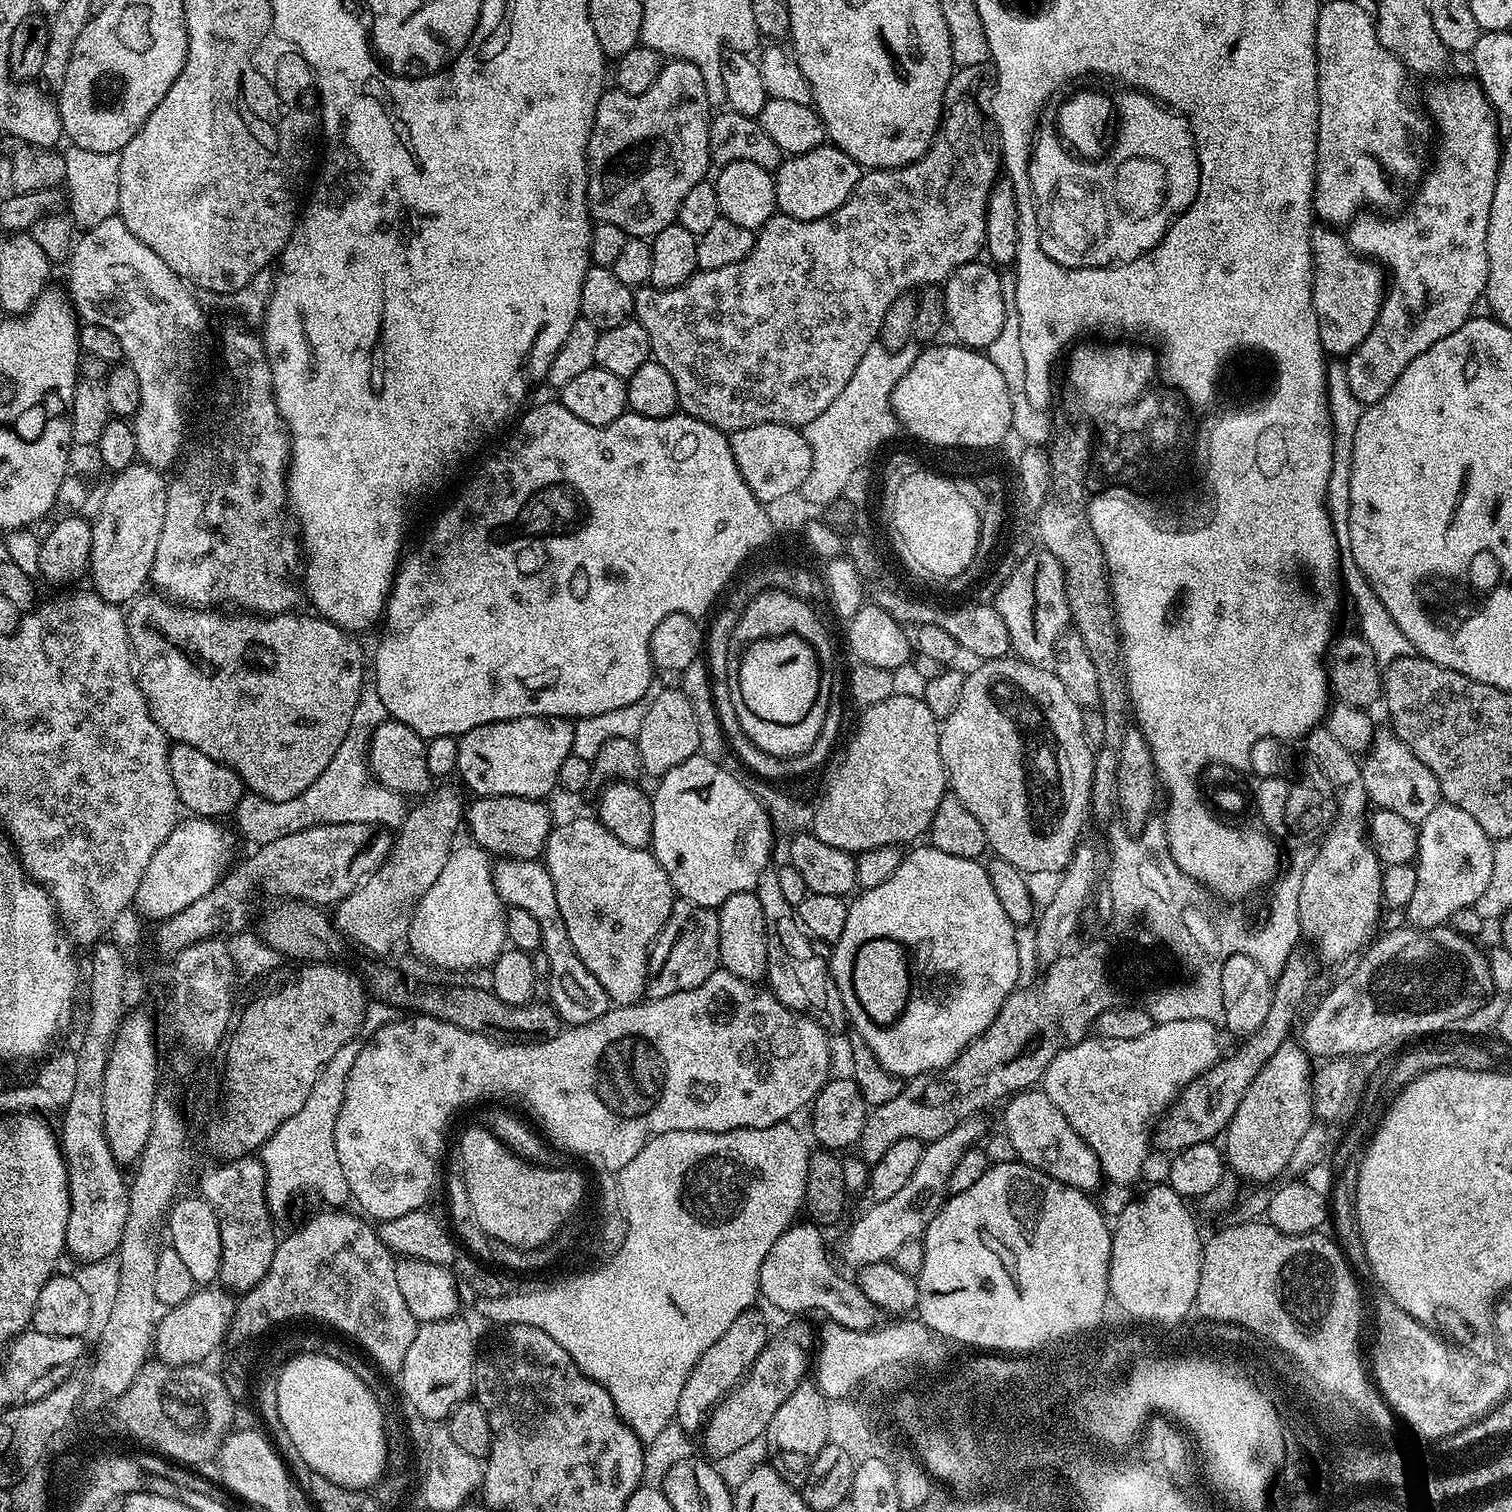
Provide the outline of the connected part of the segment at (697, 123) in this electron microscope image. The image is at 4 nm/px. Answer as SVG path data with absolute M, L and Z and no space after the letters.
M669 59L646 94L631 96L605 90L600 96L588 139L588 210L596 222L610 222L629 238L651 238L677 223L682 198L707 176L710 101L698 66L688 60Z

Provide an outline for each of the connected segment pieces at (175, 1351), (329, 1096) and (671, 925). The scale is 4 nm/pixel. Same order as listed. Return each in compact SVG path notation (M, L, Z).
M200 1286L180 1304L171 1305L165 1316L161 1315L155 1322L154 1356L161 1364L170 1366L186 1366L187 1364L204 1364L207 1356L229 1335L232 1316L236 1313L236 1300L233 1293L220 1286Z
M352 1046L340 1048L314 1082L302 1110L292 1118L286 1118L286 1122L282 1122L259 1149L258 1159L264 1165L266 1195L273 1213L286 1211L299 1192L317 1192L328 1206L349 1203L348 1183L338 1163L338 1150L334 1150L334 1122L344 1101L346 1078L350 1066L354 1066L356 1053L357 1049Z
M673 899L672 909L652 943L652 951L648 954L648 977L644 987L644 996L650 1000L670 998L670 994L678 994L686 990L694 990L710 978L720 968L720 943L718 942L718 926L720 913L715 908L703 908L689 900Z

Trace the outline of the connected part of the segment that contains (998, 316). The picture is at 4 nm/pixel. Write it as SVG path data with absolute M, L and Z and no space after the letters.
M991 263L963 264L944 281L944 305L946 324L957 341L965 348L987 350L998 338L1004 325L1004 299L1000 285L1000 272Z

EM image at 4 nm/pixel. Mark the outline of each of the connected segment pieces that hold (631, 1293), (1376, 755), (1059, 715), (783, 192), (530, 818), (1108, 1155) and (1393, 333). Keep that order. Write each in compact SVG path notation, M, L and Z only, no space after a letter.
M785 1122L785 1123L783 1123L783 1124L775 1124L775 1125L774 1125L774 1126L766 1126L766 1127L765 1127L765 1128L735 1128L735 1129L734 1129L734 1130L730 1130L730 1131L729 1131L729 1132L695 1132L695 1131L694 1131L694 1130L674 1130L674 1131L673 1131L673 1132L671 1132L671 1133L670 1133L670 1134L662 1134L662 1135L661 1135L661 1136L659 1136L659 1137L658 1137L658 1138L654 1138L654 1139L653 1139L653 1140L651 1140L651 1141L650 1141L650 1142L646 1142L646 1146L642 1146L642 1150L638 1150L638 1154L634 1154L634 1158L630 1158L630 1162L629 1162L629 1163L626 1163L626 1164L625 1164L625 1165L623 1165L623 1166L622 1166L622 1168L621 1168L621 1169L616 1169L616 1168L600 1168L600 1166L599 1166L599 1165L597 1165L597 1166L595 1166L595 1167L593 1167L593 1168L592 1168L592 1170L593 1170L593 1173L594 1173L594 1174L595 1174L595 1177L596 1177L596 1179L598 1179L598 1186L599 1186L599 1188L600 1188L600 1214L601 1214L601 1216L602 1216L602 1222L601 1222L601 1224L600 1224L600 1228L599 1228L599 1230L598 1230L598 1238L599 1238L599 1240L598 1240L598 1252L597 1252L597 1253L596 1253L596 1252L595 1252L595 1254L594 1254L594 1267L593 1267L593 1269L592 1269L592 1272L591 1272L591 1273L590 1273L590 1274L589 1274L589 1275L588 1275L588 1276L584 1276L584 1280L576 1280L576 1284L564 1284L564 1288L556 1288L556 1292L541 1292L541 1290L540 1290L540 1289L539 1289L539 1288L538 1288L538 1286L536 1286L536 1287L533 1287L533 1288L532 1288L532 1289L531 1289L531 1290L530 1290L530 1292L512 1292L512 1293L511 1293L511 1291L509 1291L509 1292L508 1292L508 1293L507 1293L507 1294L503 1294L503 1295L502 1295L502 1296L500 1296L500 1297L490 1297L490 1298L488 1298L488 1299L481 1299L481 1298L480 1298L480 1299L477 1299L477 1300L476 1300L476 1301L475 1301L475 1302L476 1302L476 1303L477 1303L477 1304L476 1304L476 1308L477 1308L477 1310L478 1310L478 1311L480 1311L480 1312L481 1312L481 1314L482 1314L482 1315L484 1315L484 1316L485 1316L485 1318L486 1318L486 1319L488 1319L488 1320L489 1320L489 1322L490 1322L490 1323L492 1323L492 1324L500 1324L500 1325L499 1325L499 1326L507 1326L507 1325L510 1325L510 1324L525 1324L525 1325L526 1325L526 1326L534 1326L534 1327L535 1327L535 1328L537 1328L537 1329L538 1329L538 1330L544 1330L544 1331L545 1331L545 1332L546 1332L546 1334L550 1334L550 1338L554 1338L554 1342L558 1342L558 1346L562 1346L562 1350L566 1350L566 1354L570 1354L570 1358L574 1358L574 1362L575 1362L575 1363L576 1363L576 1364L577 1364L577 1365L578 1365L578 1366L579 1366L579 1367L580 1367L580 1369L581 1369L581 1370L582 1370L582 1371L583 1371L583 1372L585 1372L585 1373L586 1373L586 1374L587 1374L587 1375L588 1375L588 1376L589 1376L589 1377L590 1377L590 1378L591 1378L591 1379L592 1379L592 1380L593 1380L593 1381L594 1381L594 1382L598 1382L598 1383L599 1383L599 1384L601 1384L601 1386L603 1386L603 1387L604 1387L604 1388L605 1388L605 1389L606 1389L606 1390L607 1390L607 1392L608 1392L608 1393L609 1393L609 1394L610 1394L610 1398L611 1398L611 1399L612 1399L612 1401L613 1401L613 1402L614 1402L614 1406L615 1406L615 1407L616 1407L616 1409L617 1409L617 1410L618 1410L618 1414L619 1414L619 1415L620 1415L620 1417L621 1417L621 1418L623 1418L623 1419L624 1419L624 1421L626 1421L626 1422L627 1422L627 1423L628 1423L628 1425L629 1425L629 1426L630 1426L630 1430L634 1430L634 1434L635 1434L635 1435L636 1435L636 1437L637 1437L637 1438L638 1438L638 1439L640 1439L640 1441L642 1441L642 1442L649 1442L649 1441L648 1441L648 1440L656 1440L656 1439L658 1439L658 1438L659 1438L659 1436L660 1436L660 1435L662 1435L662 1434L663 1434L663 1432L664 1432L664 1431L666 1431L666 1430L667 1430L667 1428L668 1428L668 1423L669 1423L669 1424L670 1424L670 1425L671 1425L671 1424L672 1424L672 1423L673 1423L673 1421L675 1421L675 1418L676 1418L676 1411L677 1411L677 1410L678 1410L678 1398L679 1398L679 1397L680 1397L680 1395L681 1395L681 1394L682 1394L682 1390L683 1390L683 1389L684 1389L684 1387L685 1387L685 1386L686 1386L686 1378L690 1378L690 1374L691 1374L691 1373L692 1373L692 1371L693 1371L693 1370L694 1370L694 1366L695 1366L695 1365L696 1365L696 1364L697 1364L697 1362L698 1362L698 1361L699 1361L699 1360L700 1360L700 1359L701 1359L701 1358L702 1358L702 1354L706 1354L706 1350L710 1350L710 1346L714 1346L714 1342L718 1342L718 1338L722 1338L722 1334L726 1334L726 1330L730 1330L730 1322L734 1322L734 1318L738 1318L738 1314L742 1314L742 1313L743 1313L743 1312L747 1312L747 1311L749 1311L749 1309L751 1309L751 1308L752 1308L752 1307L753 1307L753 1305L755 1305L755 1304L752 1304L752 1303L754 1303L754 1302L755 1302L755 1300L758 1300L758 1297L759 1297L759 1296L760 1296L760 1295L761 1295L761 1293L760 1293L760 1286L759 1286L759 1271L760 1271L760 1269L761 1269L761 1268L762 1268L762 1262L764 1262L764 1261L765 1261L765 1259L766 1259L766 1256L767 1256L767 1255L768 1255L768 1254L770 1254L770 1250L771 1250L771 1247L772 1247L772 1246L774 1246L774 1242L777 1242L777 1240L778 1240L778 1238L779 1238L779 1236L780 1236L780 1235L781 1235L781 1234L782 1234L782 1233L783 1233L783 1232L784 1232L784 1231L786 1231L786 1230L787 1230L787 1229L788 1229L788 1228L789 1228L789 1227L791 1227L791 1226L792 1226L792 1225L793 1225L793 1224L794 1224L794 1221L795 1221L795 1220L796 1220L796 1219L797 1219L797 1217L795 1217L795 1216L796 1216L796 1215L798 1215L798 1214L799 1214L799 1212L802 1212L802 1209L803 1209L803 1208L804 1208L804 1195L805 1195L805 1194L806 1194L806 1170L807 1170L807 1169L808 1169L808 1157L809 1157L809 1155L810 1155L810 1147L809 1147L809 1148L808 1148L808 1144L809 1144L809 1141L808 1141L808 1140L807 1140L807 1139L806 1139L806 1136L805 1136L805 1140L806 1140L806 1141L804 1141L804 1136L803 1136L803 1134L802 1134L802 1133L800 1133L800 1132L799 1132L799 1130L798 1130L798 1129L796 1129L796 1128L795 1128L795 1126L794 1126L794 1125L795 1125L795 1123L792 1123L792 1122Z
M1391 730L1377 731L1371 748L1362 760L1362 782L1369 801L1376 808L1394 810L1394 814L1413 822L1421 822L1442 800L1434 774L1418 762L1410 746L1406 746L1406 742L1402 742Z
M1011 655L998 657L996 660L985 660L977 663L977 668L965 675L962 694L958 694L958 702L950 715L943 717L940 724L940 753L944 770L948 777L951 795L956 796L978 818L982 830L988 839L988 848L991 849L999 859L1013 864L1017 870L1025 874L1032 872L1053 872L1059 874L1070 862L1072 851L1076 849L1081 839L1080 831L1084 828L1084 819L1090 816L1091 802L1091 780L1094 748L1088 745L1088 736L1084 733L1084 716L1080 705L1066 694L1066 686L1058 682L1055 671L1038 664L1027 664L1025 660L1013 658Z
M831 142L819 144L814 150L806 150L806 154L781 159L779 168L774 172L776 207L783 215L795 220L817 220L823 216L831 216L844 205L846 198L850 198L854 186L858 186L861 175L860 165L854 162L854 158L850 158L850 154L846 154Z
M482 796L473 799L473 804L469 803L466 808L466 828L472 831L471 839L478 847L482 847L496 858L507 858L510 860L534 860L543 853L544 844L548 840L548 835L552 833L554 827L554 819L552 820L552 812L547 808L544 800L531 800L530 798L514 798L513 796Z
M1165 1018L1139 1038L1082 1039L1050 1062L1042 1091L1094 1152L1101 1173L1113 1184L1135 1185L1148 1160L1150 1133L1158 1118L1191 1080L1222 1059L1219 1031L1205 1020Z
M1472 78L1448 80L1438 85L1432 92L1432 101L1429 104L1427 101L1426 111L1438 137L1434 148L1436 161L1433 164L1431 161L1426 175L1419 181L1420 190L1416 197L1413 200L1411 197L1406 210L1395 218L1360 214L1346 228L1346 239L1353 249L1373 261L1383 262L1390 273L1390 287L1370 334L1366 334L1364 341L1346 360L1350 390L1354 390L1354 398L1365 406L1378 403L1418 354L1430 350L1434 342L1446 338L1446 334L1454 334L1458 326L1466 323L1471 317L1474 300L1483 297L1488 287L1486 230L1502 155L1502 135L1496 125L1498 117L1492 110L1492 103Z

